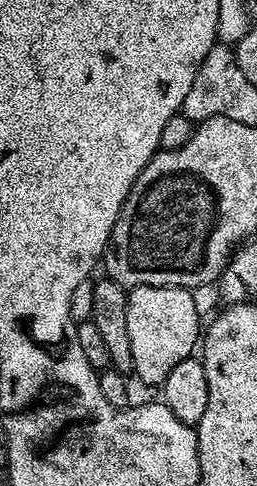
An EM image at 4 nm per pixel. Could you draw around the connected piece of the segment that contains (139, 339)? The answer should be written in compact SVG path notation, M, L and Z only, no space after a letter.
M140 286L139 288L129 289L128 292L128 339L132 342L132 362L134 363L133 375L139 376L146 384L161 386L172 374L172 369L180 362L191 359L195 355L196 349L200 344L200 328L198 332L198 304L194 301L195 293L188 288L157 288L156 286Z

